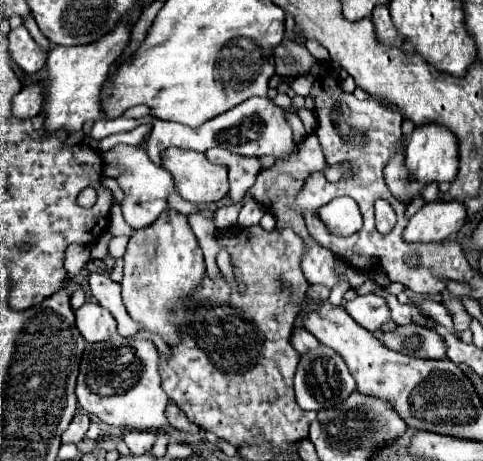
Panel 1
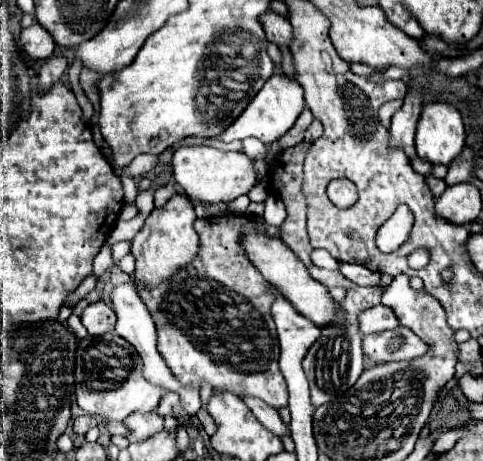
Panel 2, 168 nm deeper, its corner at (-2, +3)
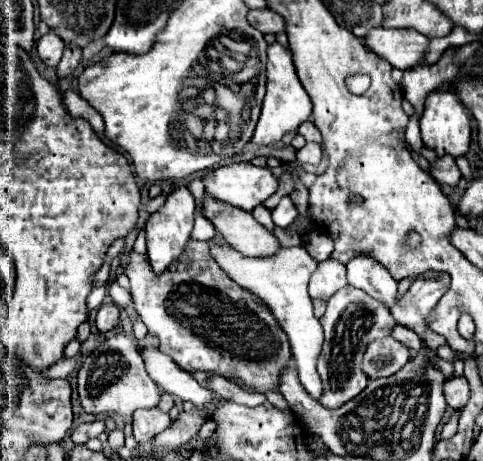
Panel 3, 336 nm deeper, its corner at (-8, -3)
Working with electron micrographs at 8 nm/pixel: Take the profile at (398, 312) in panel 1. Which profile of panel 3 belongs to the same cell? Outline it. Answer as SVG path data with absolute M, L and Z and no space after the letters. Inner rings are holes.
M354 286L340 288L330 300L324 316L320 318L320 324L324 328L324 346L318 358L318 374L324 384L324 394L320 396L320 404L326 408L340 408L342 404L350 402L354 396L358 396L366 384L368 378L364 378L364 372L360 372L360 360L364 354L364 348L368 342L376 338L384 338L392 332L396 326L394 316L390 314L388 304L368 296L364 290L358 290Z

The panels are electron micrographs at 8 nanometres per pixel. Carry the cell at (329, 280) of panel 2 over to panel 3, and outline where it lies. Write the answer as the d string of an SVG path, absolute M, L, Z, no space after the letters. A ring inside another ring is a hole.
M334 258L320 262L310 278L310 298L328 300L334 292L346 286L346 266Z

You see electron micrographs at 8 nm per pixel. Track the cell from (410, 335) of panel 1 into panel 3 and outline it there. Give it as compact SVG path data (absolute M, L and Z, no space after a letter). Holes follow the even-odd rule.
M386 336L368 344L362 360L362 372L372 380L388 378L400 370L408 358L408 348L404 348L392 336Z

